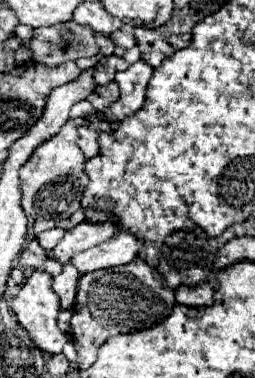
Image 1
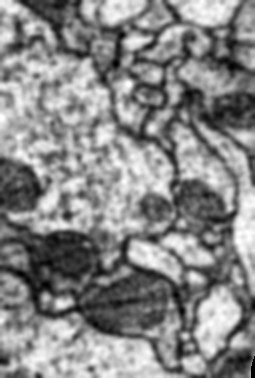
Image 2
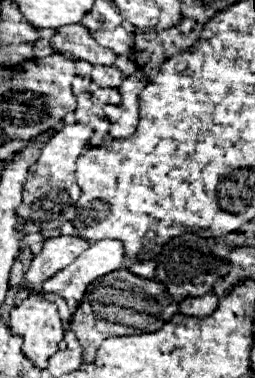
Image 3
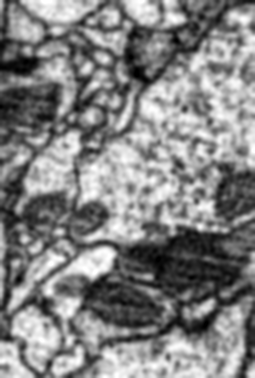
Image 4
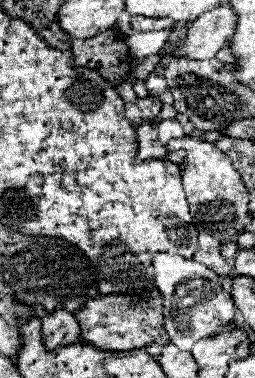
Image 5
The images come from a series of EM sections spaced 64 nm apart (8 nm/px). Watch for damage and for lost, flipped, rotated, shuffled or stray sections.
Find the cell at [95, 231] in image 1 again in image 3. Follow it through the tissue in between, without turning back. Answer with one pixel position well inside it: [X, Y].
[58, 253]

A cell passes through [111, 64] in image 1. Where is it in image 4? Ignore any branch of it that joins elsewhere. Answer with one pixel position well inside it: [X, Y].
[104, 80]

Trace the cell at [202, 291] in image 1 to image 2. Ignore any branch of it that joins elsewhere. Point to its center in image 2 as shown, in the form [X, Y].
[51, 304]

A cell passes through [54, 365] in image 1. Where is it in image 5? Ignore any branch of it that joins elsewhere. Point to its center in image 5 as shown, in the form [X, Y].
[180, 366]

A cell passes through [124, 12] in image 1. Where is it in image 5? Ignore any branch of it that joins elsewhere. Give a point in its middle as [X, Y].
[91, 12]

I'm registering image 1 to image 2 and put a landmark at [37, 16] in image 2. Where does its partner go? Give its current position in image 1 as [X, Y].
[217, 16]

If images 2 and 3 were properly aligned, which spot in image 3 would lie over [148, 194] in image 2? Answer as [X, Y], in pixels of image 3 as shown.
[106, 194]

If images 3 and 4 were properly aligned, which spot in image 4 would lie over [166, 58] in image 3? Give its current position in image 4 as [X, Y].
[166, 58]

